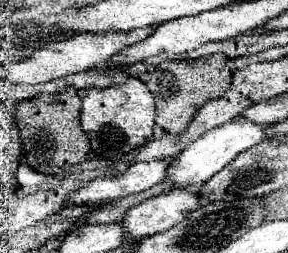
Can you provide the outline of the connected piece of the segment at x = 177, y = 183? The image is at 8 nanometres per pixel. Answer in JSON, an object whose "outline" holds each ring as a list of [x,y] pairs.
{"outline":[[[246,121],[224,123],[224,125],[208,131],[206,135],[202,135],[194,143],[190,143],[184,151],[180,151],[174,157],[174,161],[168,165],[164,181],[170,183],[174,189],[194,191],[198,185],[202,185],[212,175],[216,175],[222,167],[226,167],[238,153],[258,145],[260,141],[264,141],[264,137],[266,137],[266,127],[262,127],[262,125],[254,125],[254,123],[246,123]]]}

